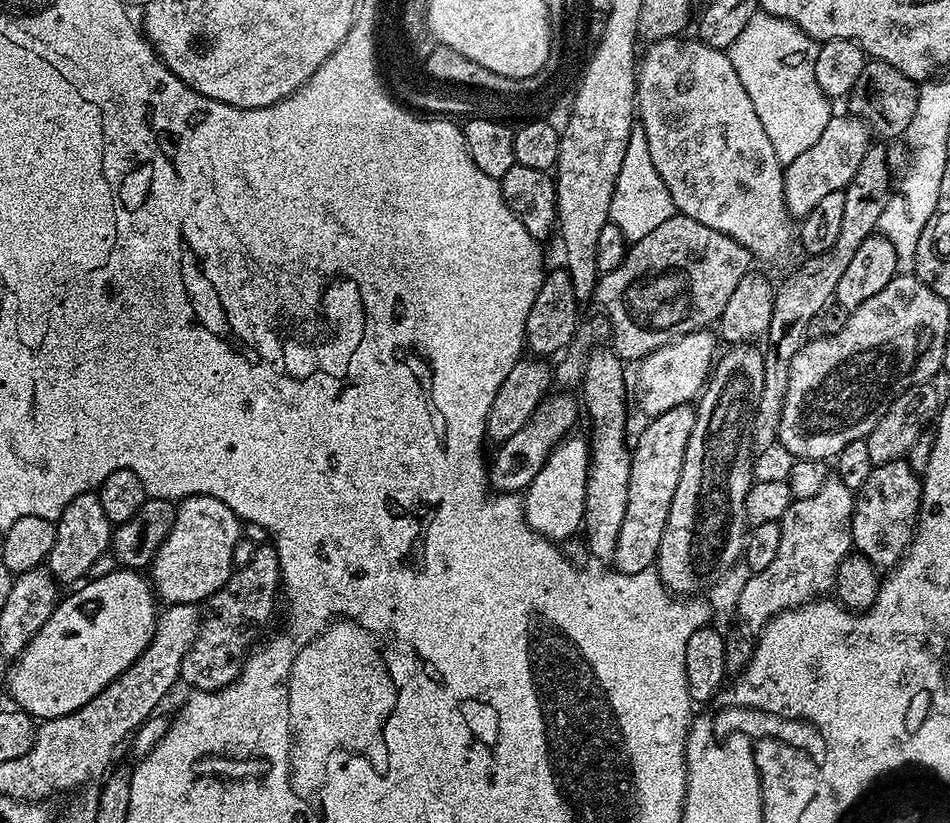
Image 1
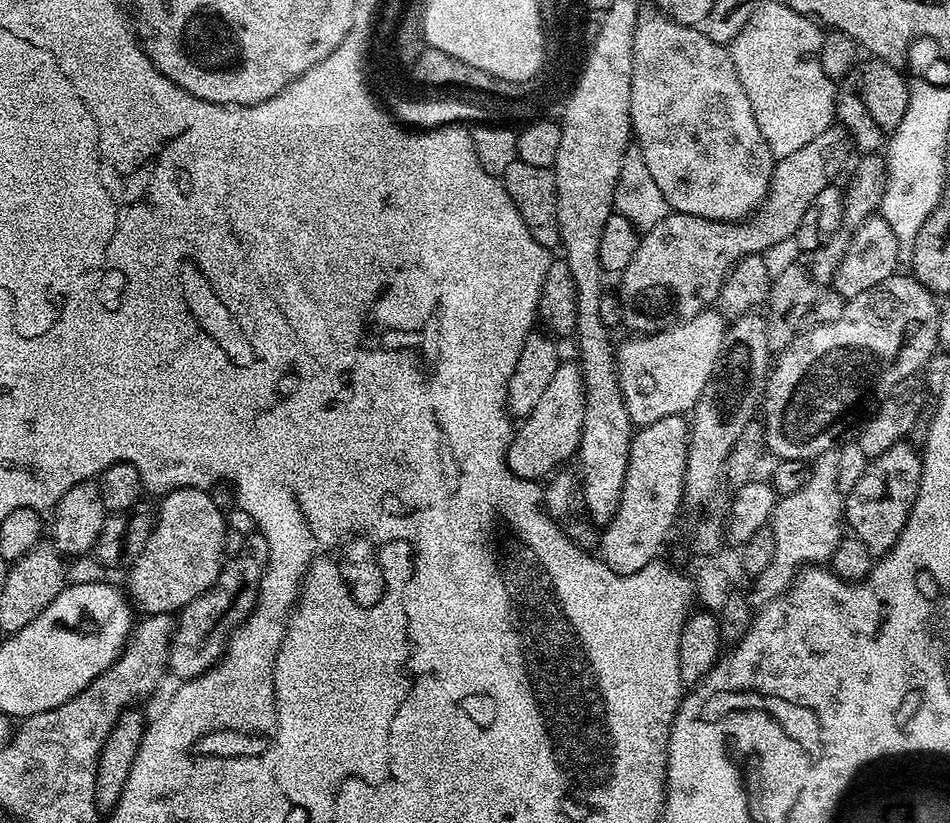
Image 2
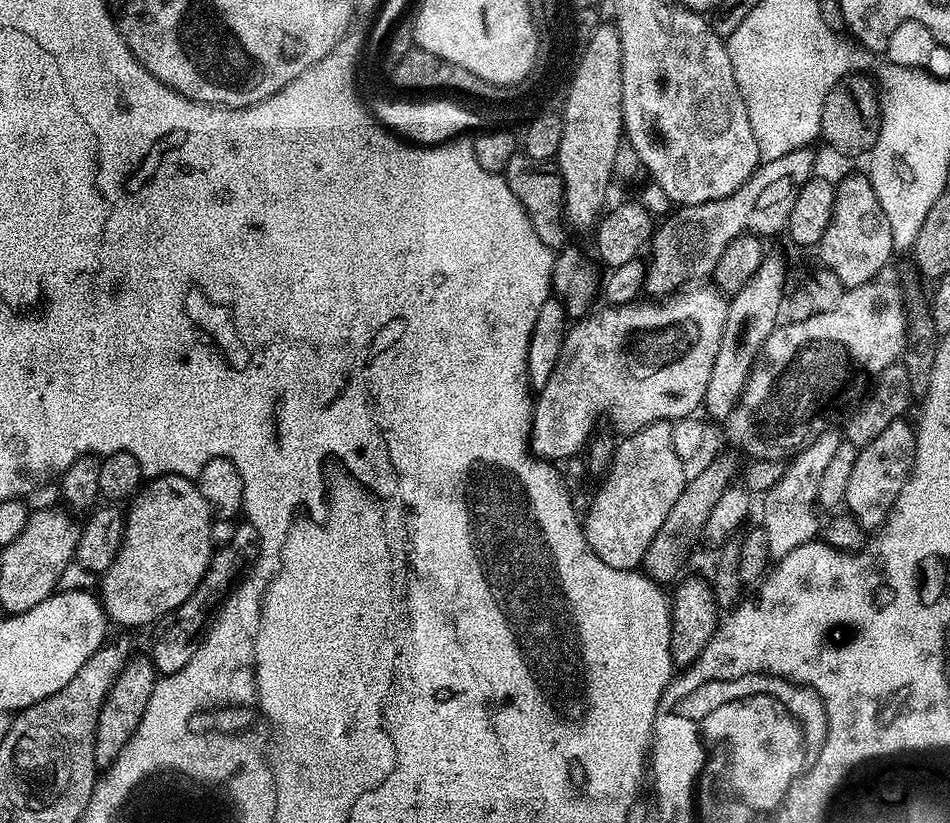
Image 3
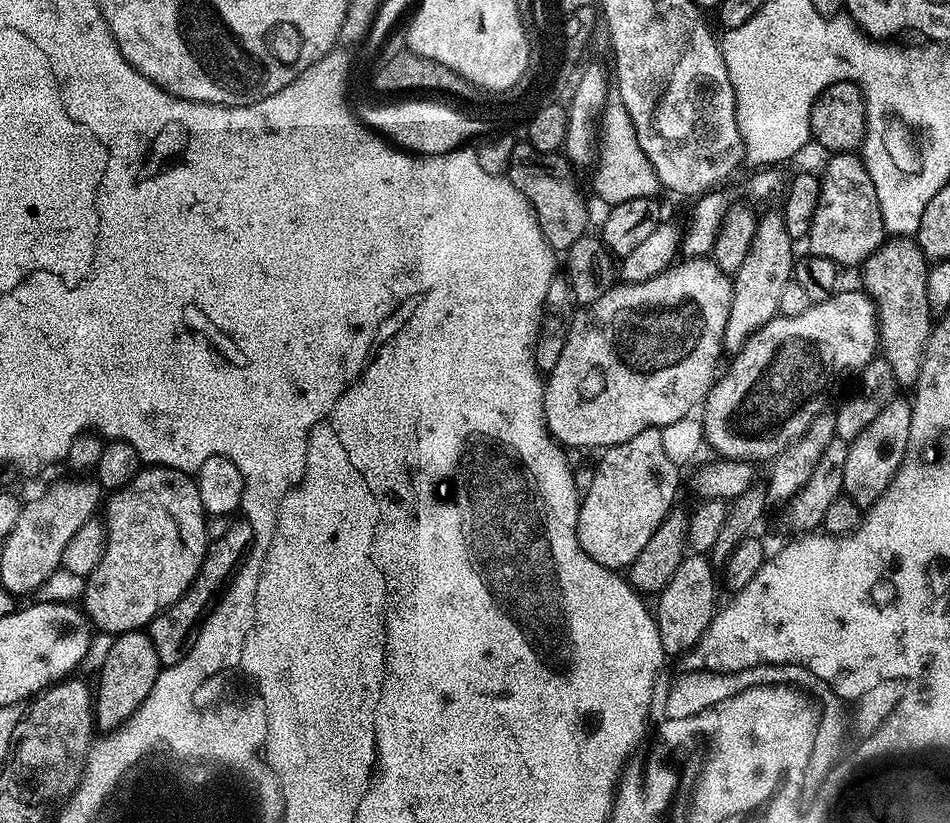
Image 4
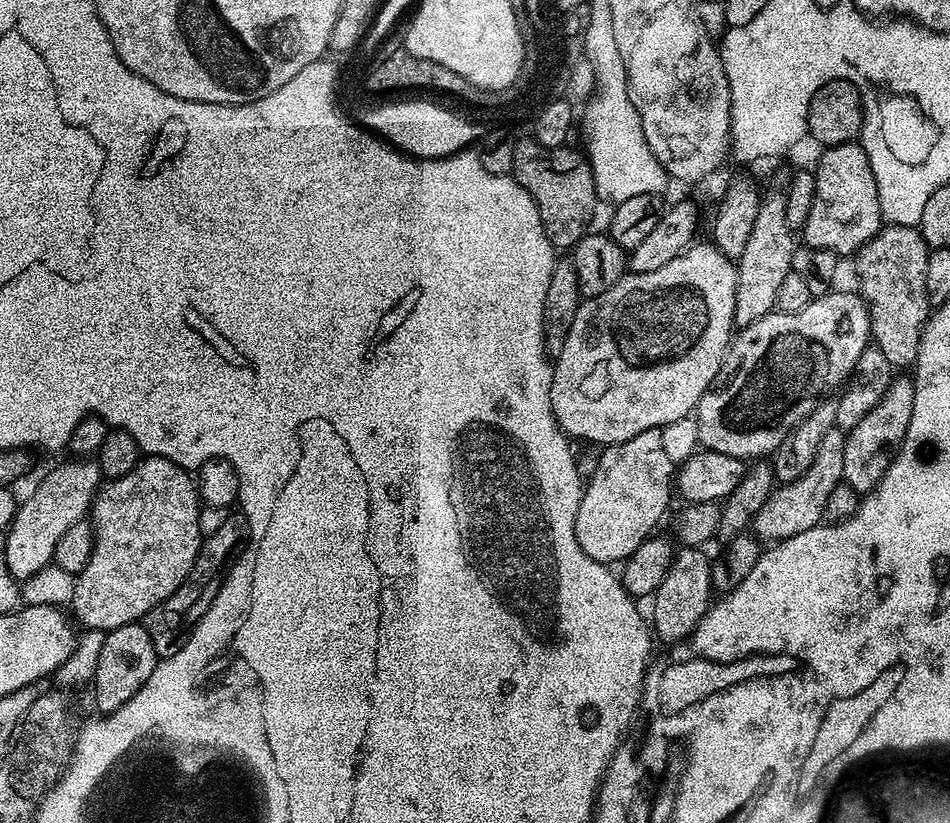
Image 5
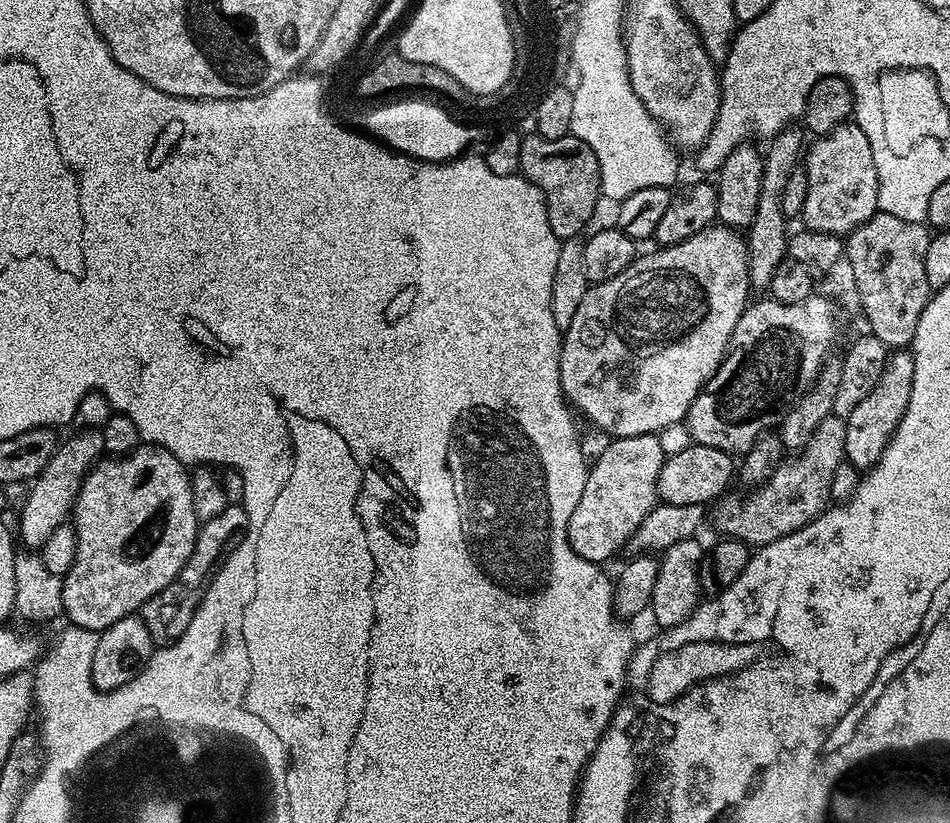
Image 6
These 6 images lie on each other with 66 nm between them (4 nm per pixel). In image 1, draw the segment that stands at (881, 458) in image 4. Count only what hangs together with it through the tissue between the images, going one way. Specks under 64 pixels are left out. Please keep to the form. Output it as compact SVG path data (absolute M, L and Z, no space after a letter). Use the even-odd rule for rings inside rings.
M907 459L875 465L864 485L855 493L856 505L852 511L852 546L864 555L877 570L891 570L900 563L916 532L916 522L920 519L920 489L922 480L912 471Z

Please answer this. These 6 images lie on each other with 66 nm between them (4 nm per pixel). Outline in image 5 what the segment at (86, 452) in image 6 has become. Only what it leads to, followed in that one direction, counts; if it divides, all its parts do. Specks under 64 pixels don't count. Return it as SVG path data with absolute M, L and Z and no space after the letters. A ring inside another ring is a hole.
M79 457L69 461L54 467L39 482L34 492L21 501L11 526L6 530L2 562L17 581L23 582L49 567L59 539L75 522L85 519L99 491L102 475L97 459Z

